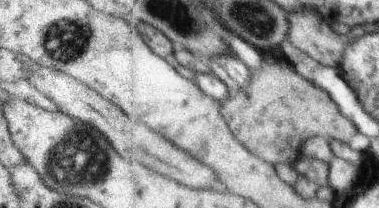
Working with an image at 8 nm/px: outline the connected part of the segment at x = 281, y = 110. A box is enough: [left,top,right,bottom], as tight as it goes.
[220,60,357,166]

